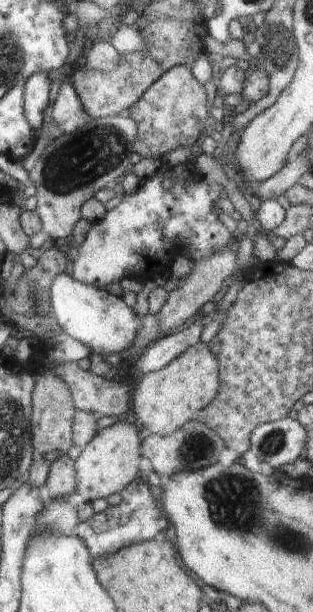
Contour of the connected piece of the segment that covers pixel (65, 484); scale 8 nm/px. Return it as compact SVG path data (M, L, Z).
M63 454L50 465L46 485L50 497L67 499L76 491L76 464L67 454Z

